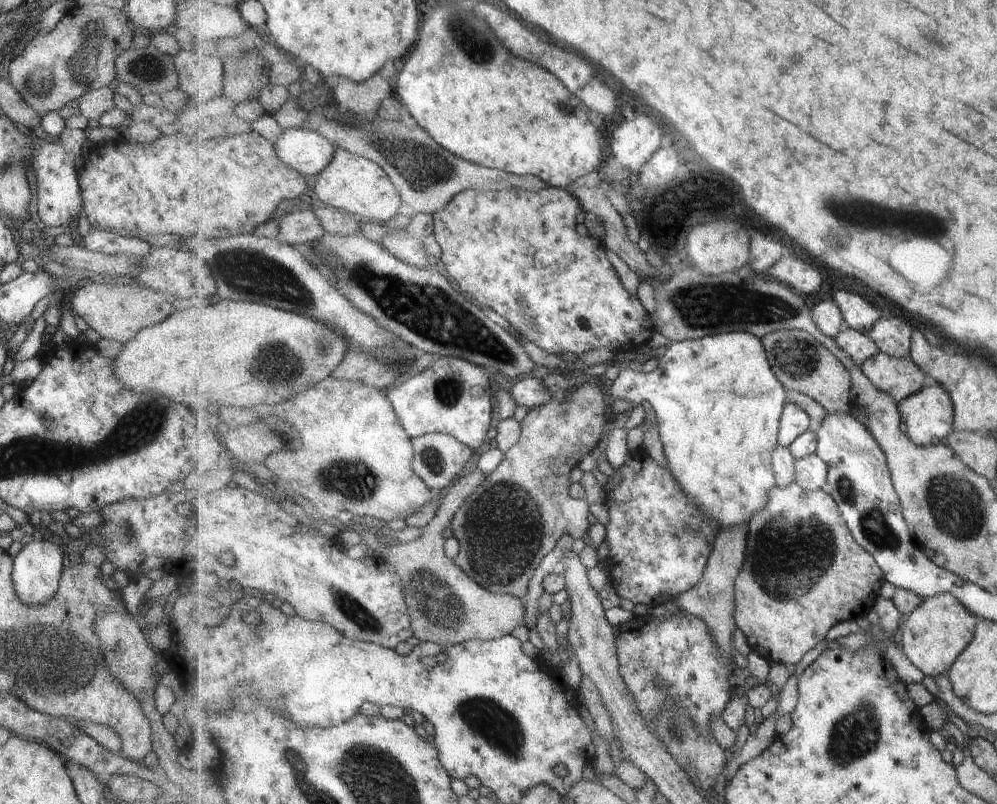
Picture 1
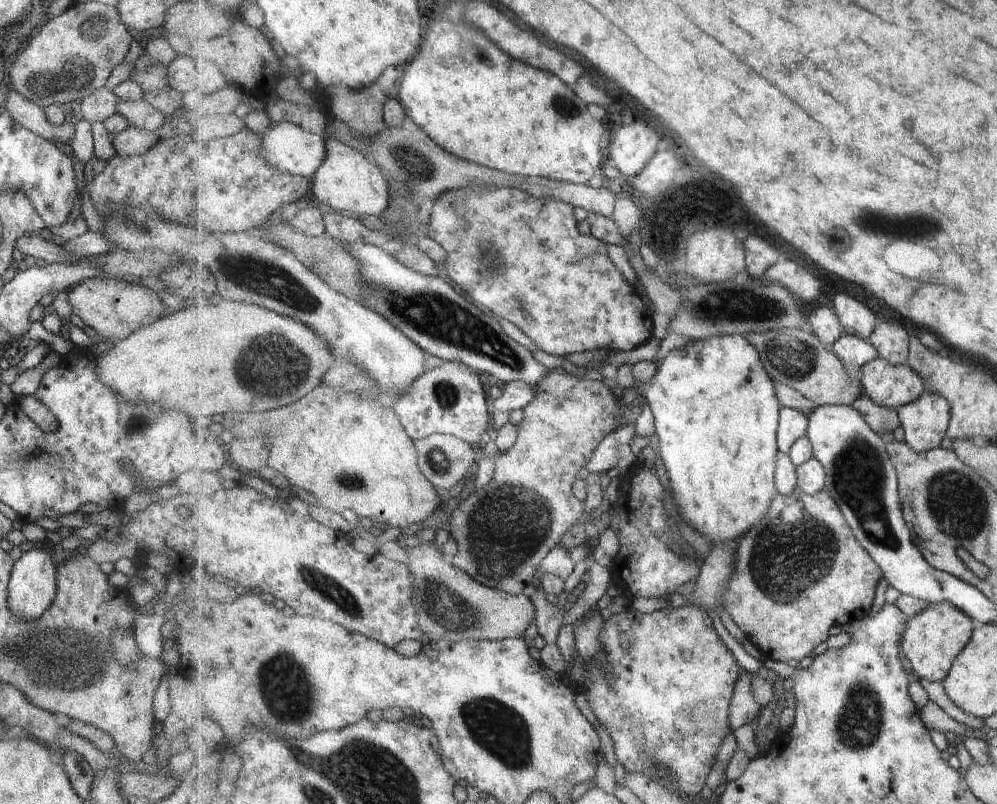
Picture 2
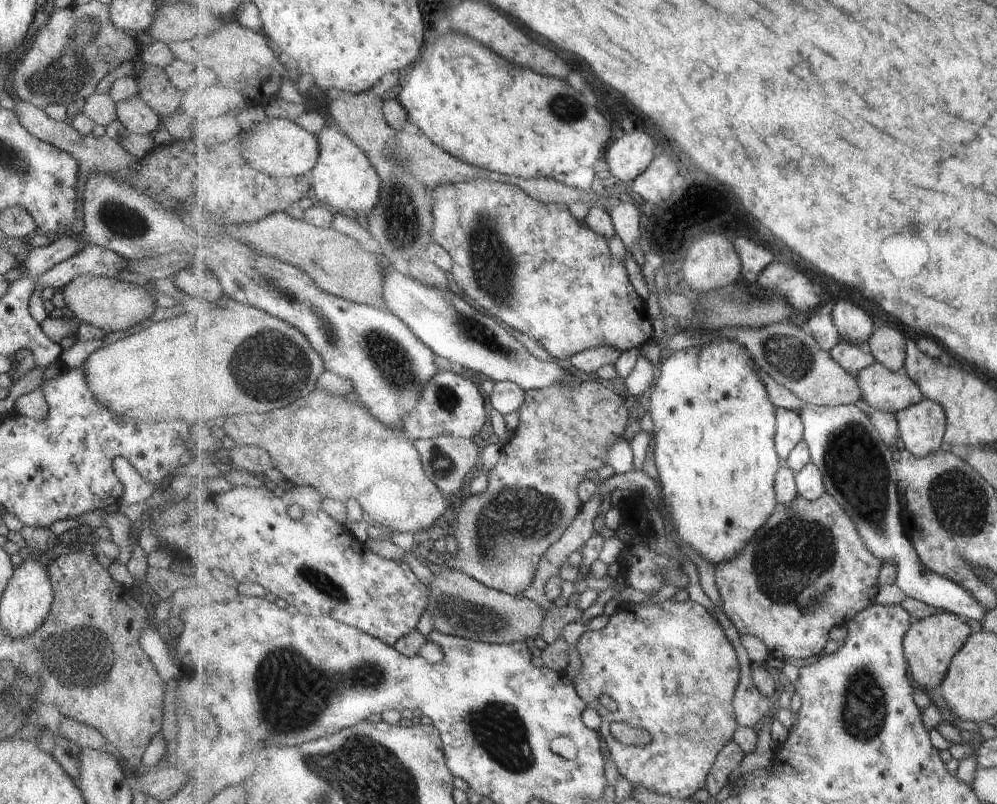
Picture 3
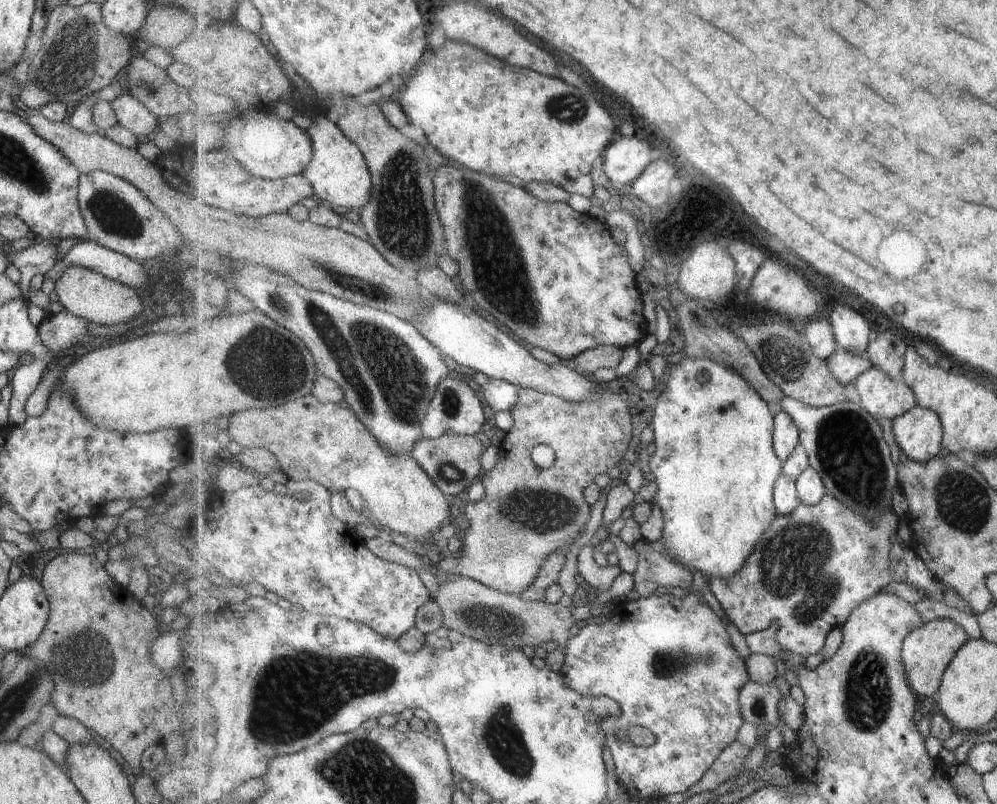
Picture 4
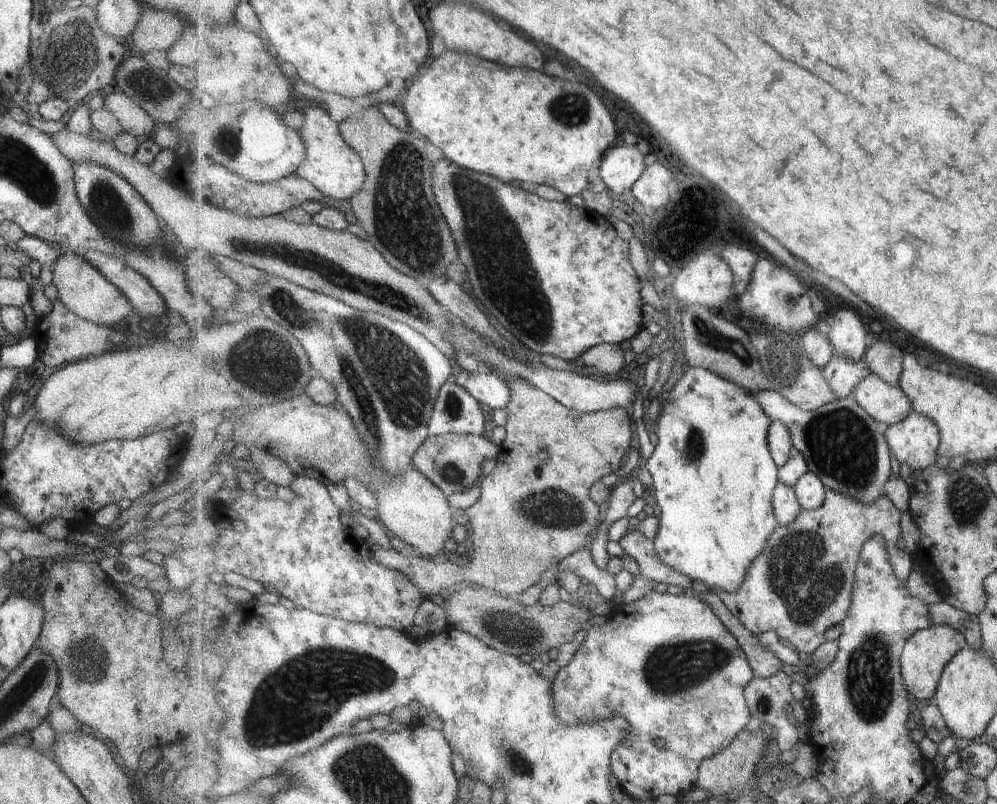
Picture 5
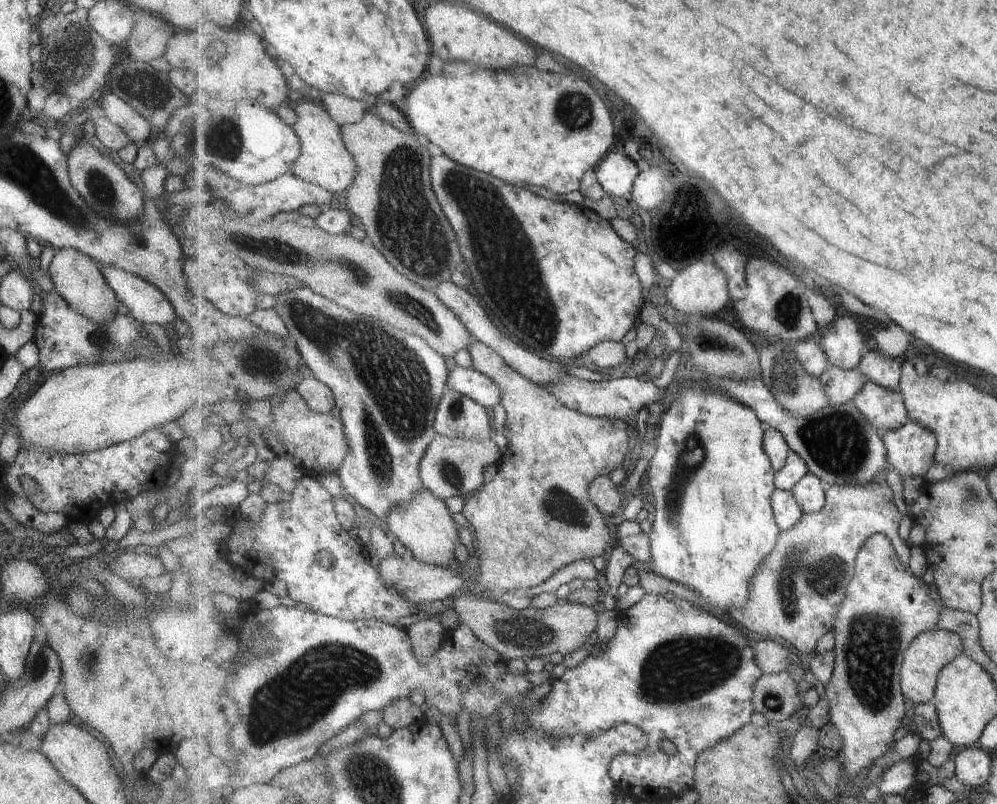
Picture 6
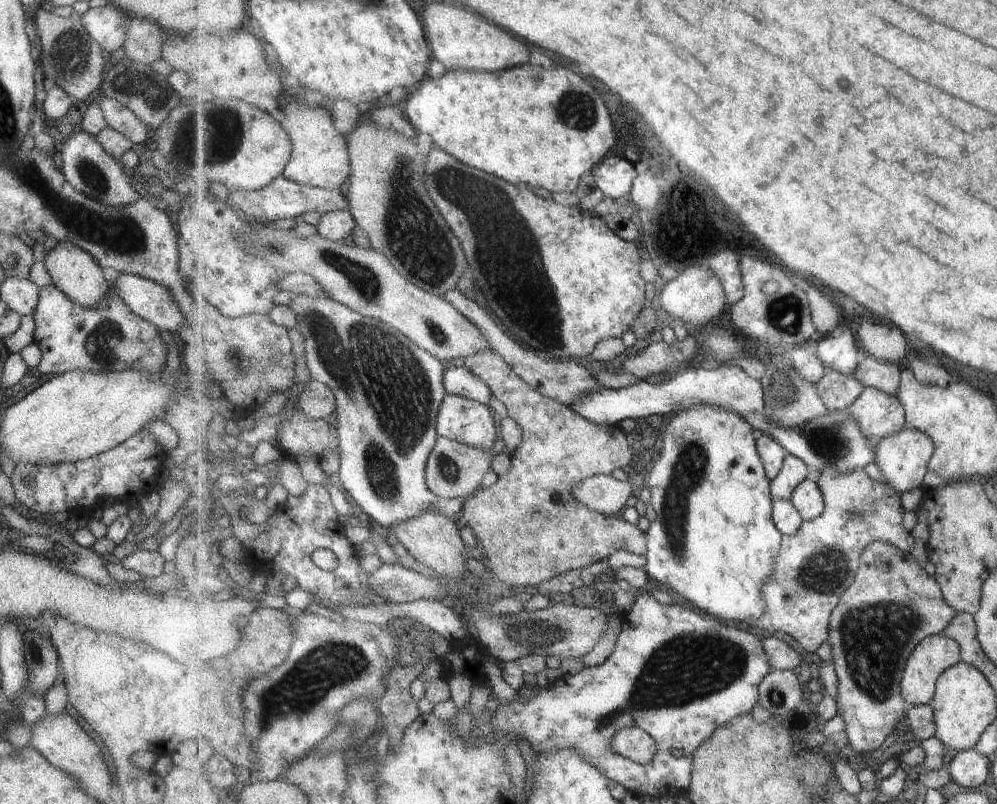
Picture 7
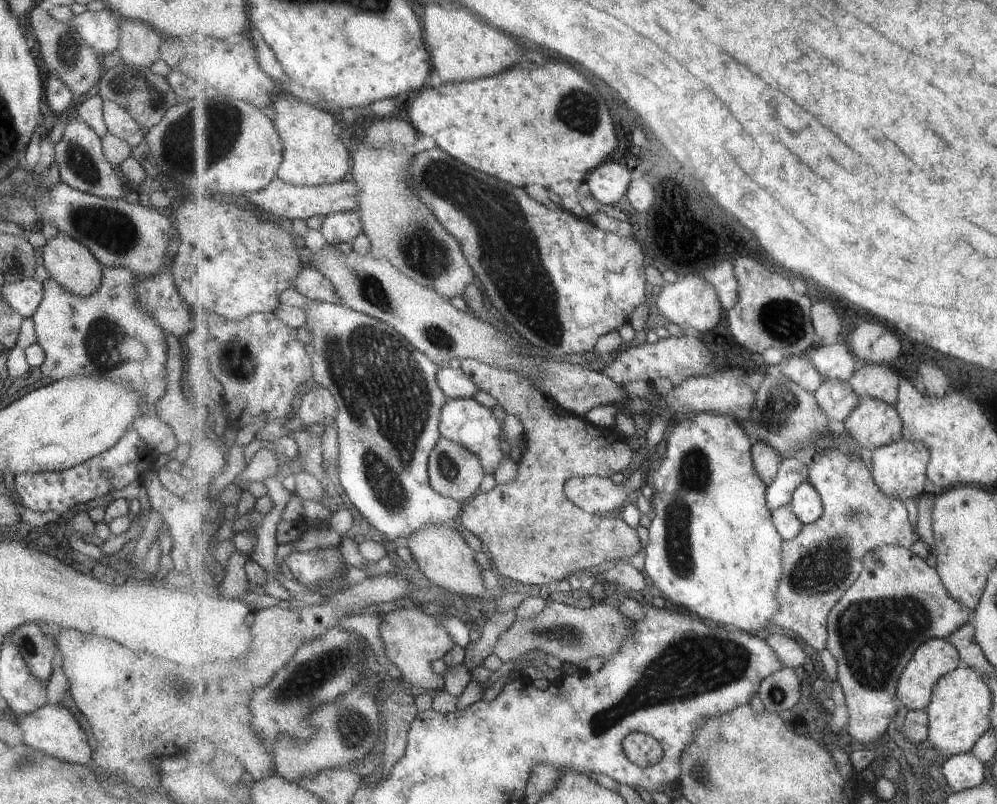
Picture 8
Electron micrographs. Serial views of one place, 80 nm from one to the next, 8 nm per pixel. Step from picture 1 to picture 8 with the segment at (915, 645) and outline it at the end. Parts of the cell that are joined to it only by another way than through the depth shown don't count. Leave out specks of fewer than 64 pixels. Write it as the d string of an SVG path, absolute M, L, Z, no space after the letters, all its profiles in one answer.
M931 639L925 641L923 645L913 655L909 664L905 667L897 685L897 700L902 706L911 711L926 710L932 699L933 689L937 682L946 674L952 673L963 666L963 660L959 657L959 651L953 642L947 639Z

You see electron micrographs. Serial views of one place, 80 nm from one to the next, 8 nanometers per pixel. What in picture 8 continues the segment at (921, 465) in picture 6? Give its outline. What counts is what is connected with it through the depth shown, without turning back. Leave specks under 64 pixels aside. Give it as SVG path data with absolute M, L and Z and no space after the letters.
M902 438L899 442L872 450L872 475L887 496L903 502L909 498L918 500L924 493L923 486L927 482L930 460L931 451L924 442Z

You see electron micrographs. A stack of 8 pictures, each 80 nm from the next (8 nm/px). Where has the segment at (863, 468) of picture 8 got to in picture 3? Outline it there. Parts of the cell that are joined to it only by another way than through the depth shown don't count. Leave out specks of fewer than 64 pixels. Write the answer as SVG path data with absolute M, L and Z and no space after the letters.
M825 493L819 500L810 501L799 496L790 504L784 505L777 503L776 511L773 516L765 523L763 528L757 531L753 540L747 545L747 548L734 560L722 562L714 568L715 583L719 592L722 608L727 616L734 622L741 634L752 634L764 642L769 650L769 658L775 663L779 662L806 662L817 655L827 646L829 642L829 632L835 626L843 626L851 622L862 610L868 609L875 604L877 592L879 592L879 570L883 566L883 561L868 549L864 538L861 538L857 525L853 519L845 512L844 507L836 501L829 493Z

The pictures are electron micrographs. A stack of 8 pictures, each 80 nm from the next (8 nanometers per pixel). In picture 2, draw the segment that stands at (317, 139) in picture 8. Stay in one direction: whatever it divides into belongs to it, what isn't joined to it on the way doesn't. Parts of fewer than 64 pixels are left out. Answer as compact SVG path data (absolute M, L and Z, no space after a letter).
M325 136L326 149L328 150L325 155L325 160L320 168L311 178L311 197L316 198L318 201L325 205L329 205L335 211L347 212L356 217L375 216L379 217L384 214L388 209L391 202L390 186L385 172L376 165L373 161L369 160L361 151L356 148L350 147L346 142L341 139Z

